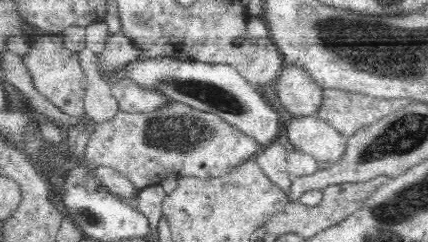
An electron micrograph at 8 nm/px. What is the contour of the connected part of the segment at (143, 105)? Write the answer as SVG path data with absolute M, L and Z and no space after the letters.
M131 80L116 82L110 87L110 91L117 101L119 110L122 112L154 112L168 102L173 102L164 94L156 90L147 90Z

